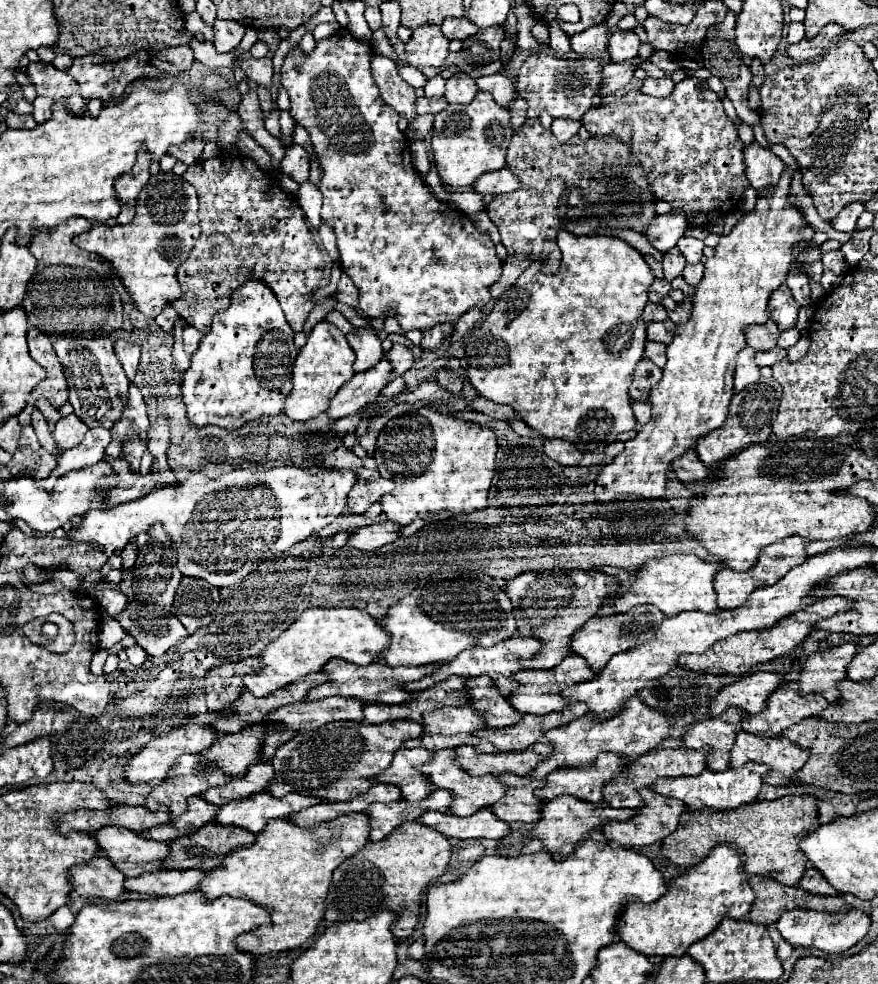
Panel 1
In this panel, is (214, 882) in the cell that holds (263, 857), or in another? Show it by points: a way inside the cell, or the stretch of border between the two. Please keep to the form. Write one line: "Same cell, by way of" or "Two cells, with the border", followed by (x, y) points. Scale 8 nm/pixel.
Same cell, by way of (245, 879)

